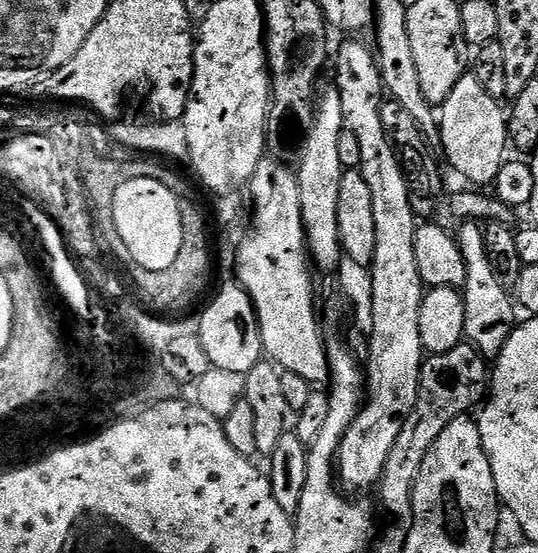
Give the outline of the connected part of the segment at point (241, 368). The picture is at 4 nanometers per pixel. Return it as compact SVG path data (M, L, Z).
M229 281L212 299L212 304L200 315L198 334L206 357L210 357L213 367L226 369L230 373L244 376L262 361L264 346L260 336L260 326L256 310L244 288L235 281Z

